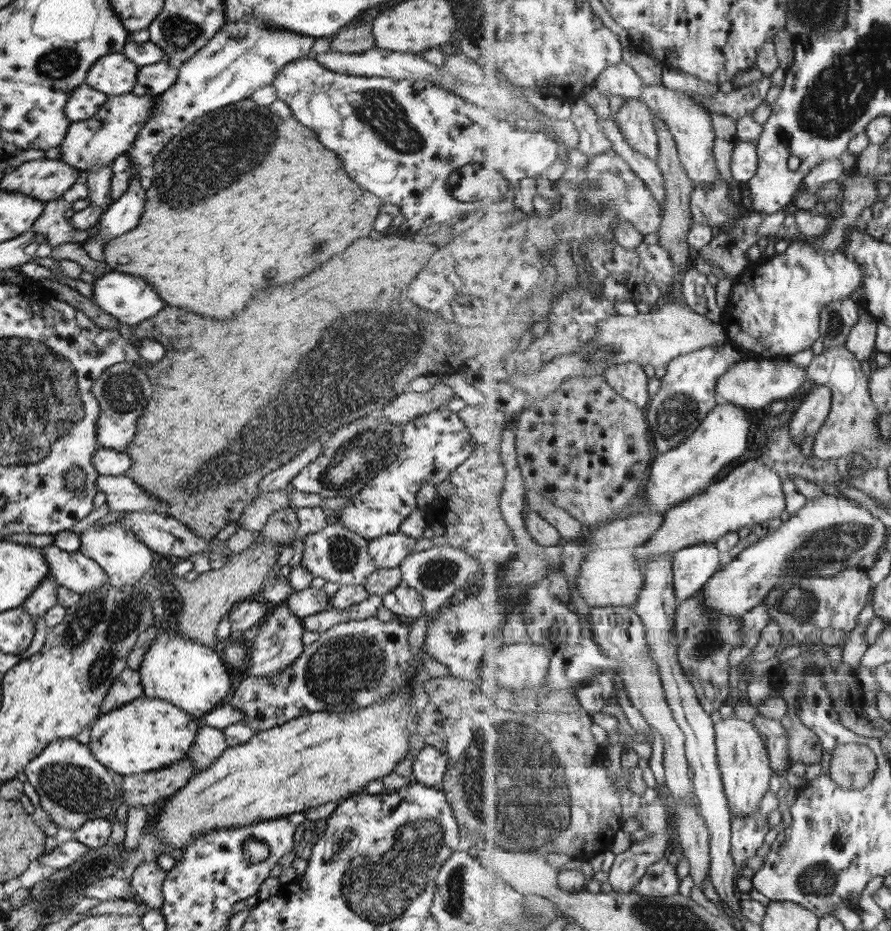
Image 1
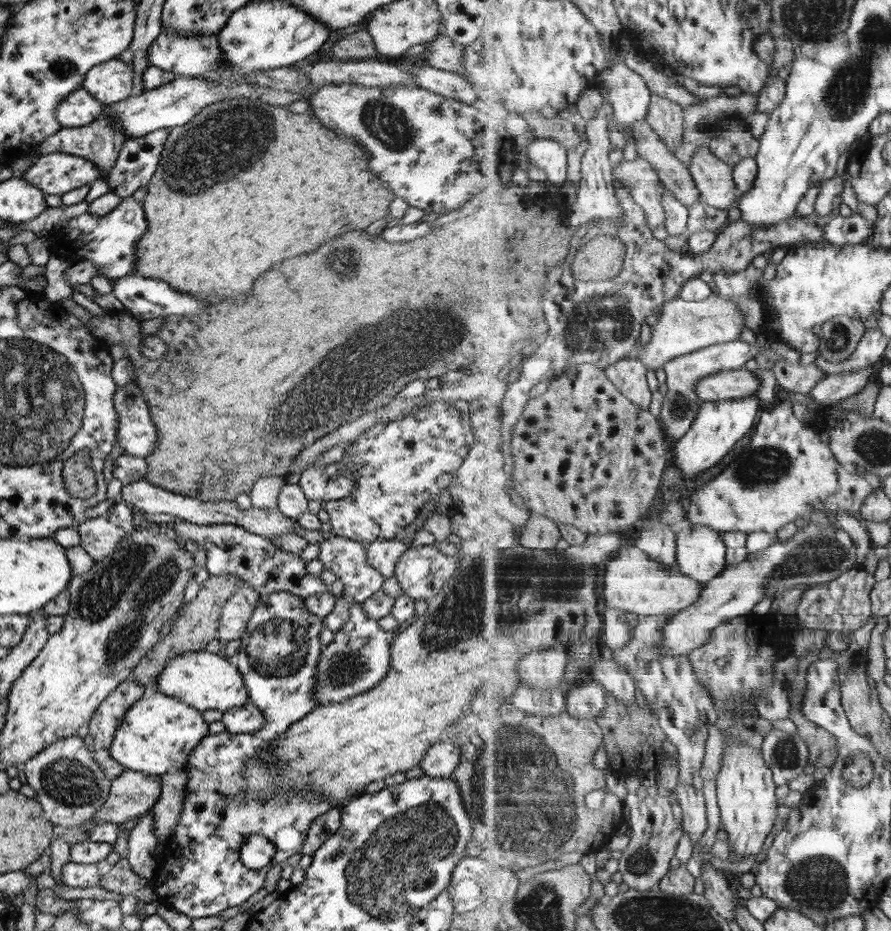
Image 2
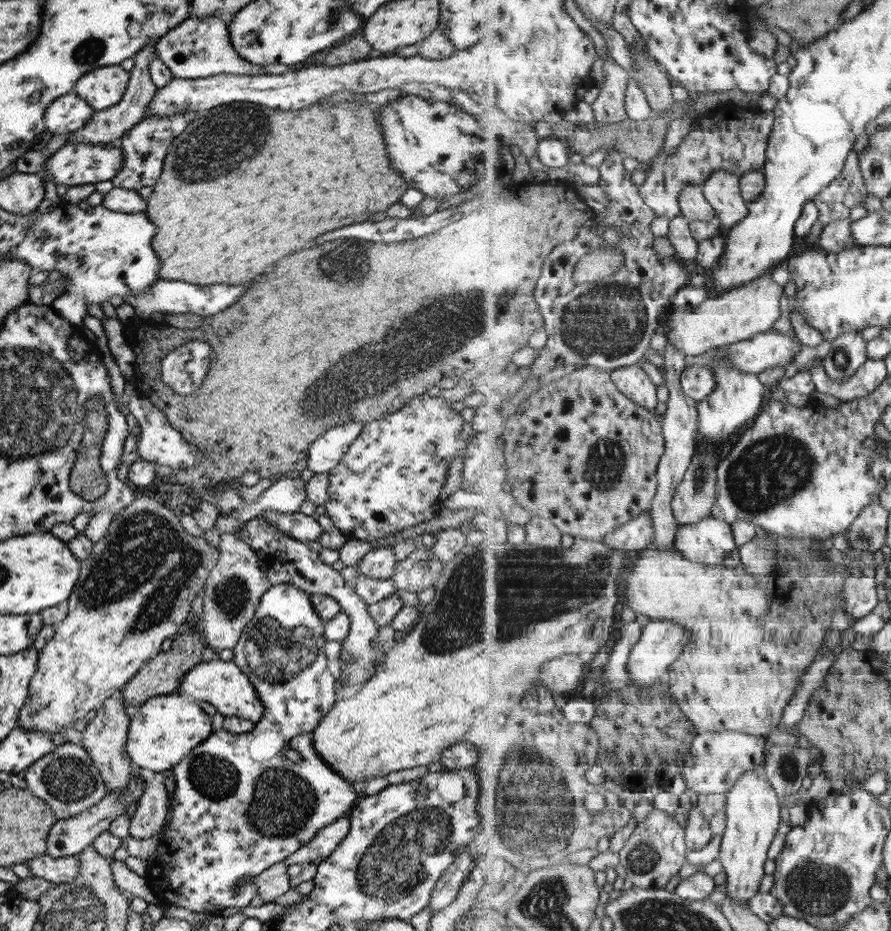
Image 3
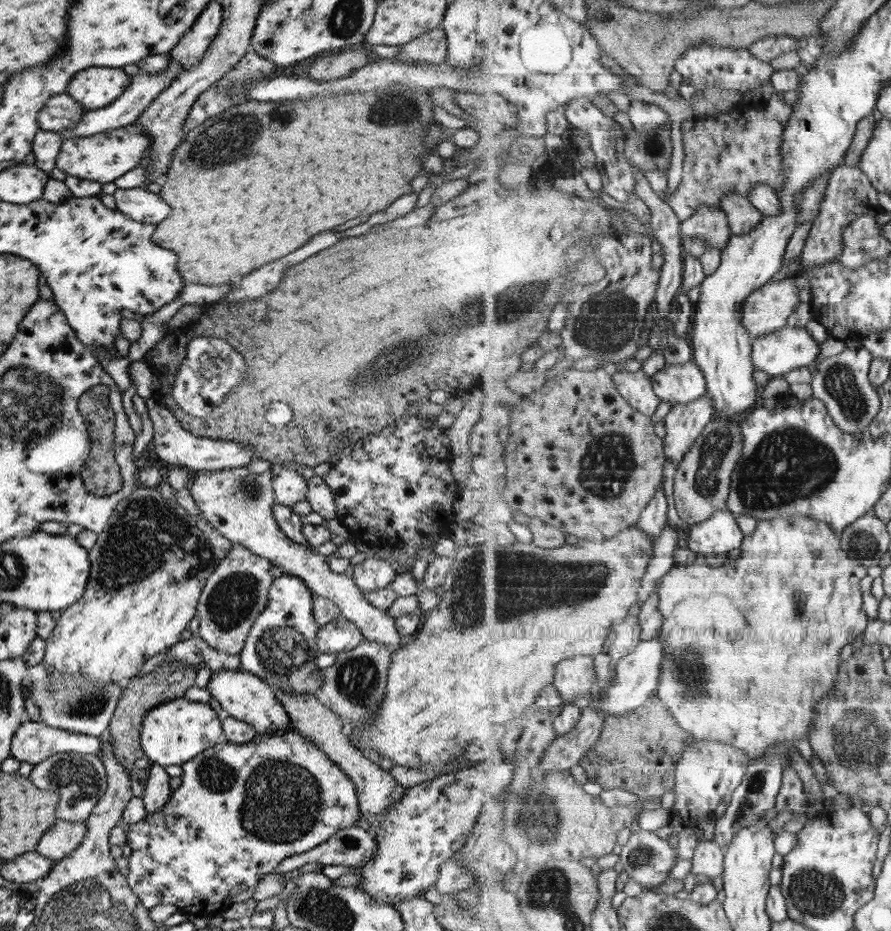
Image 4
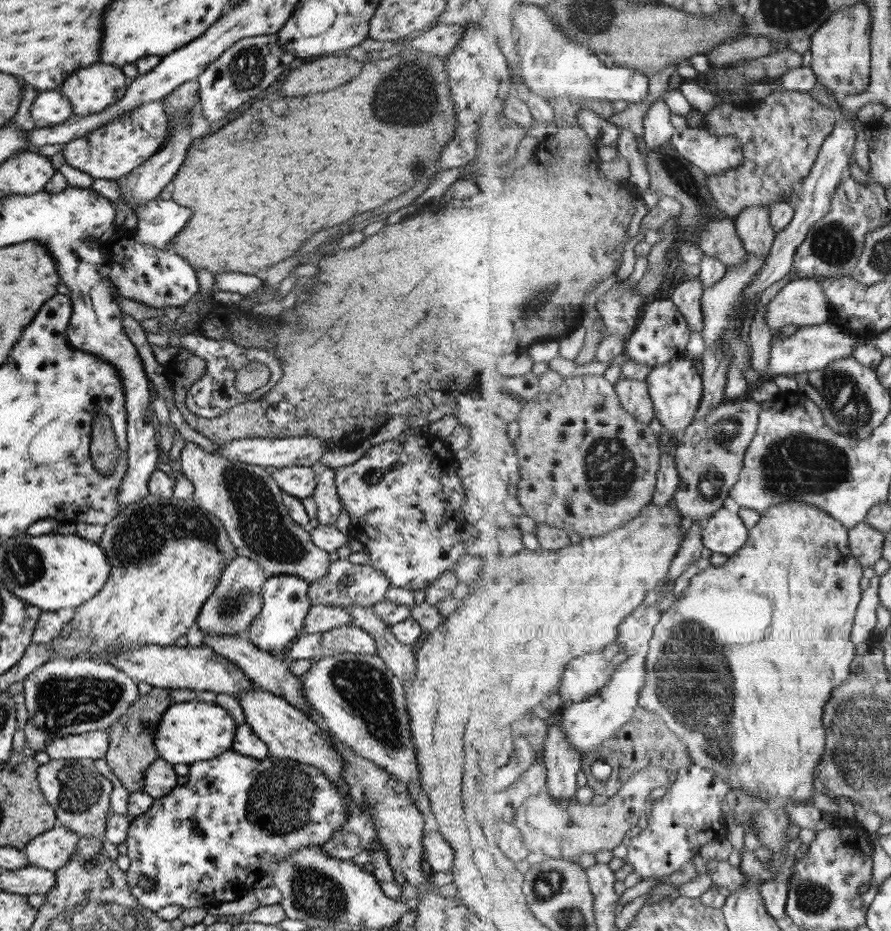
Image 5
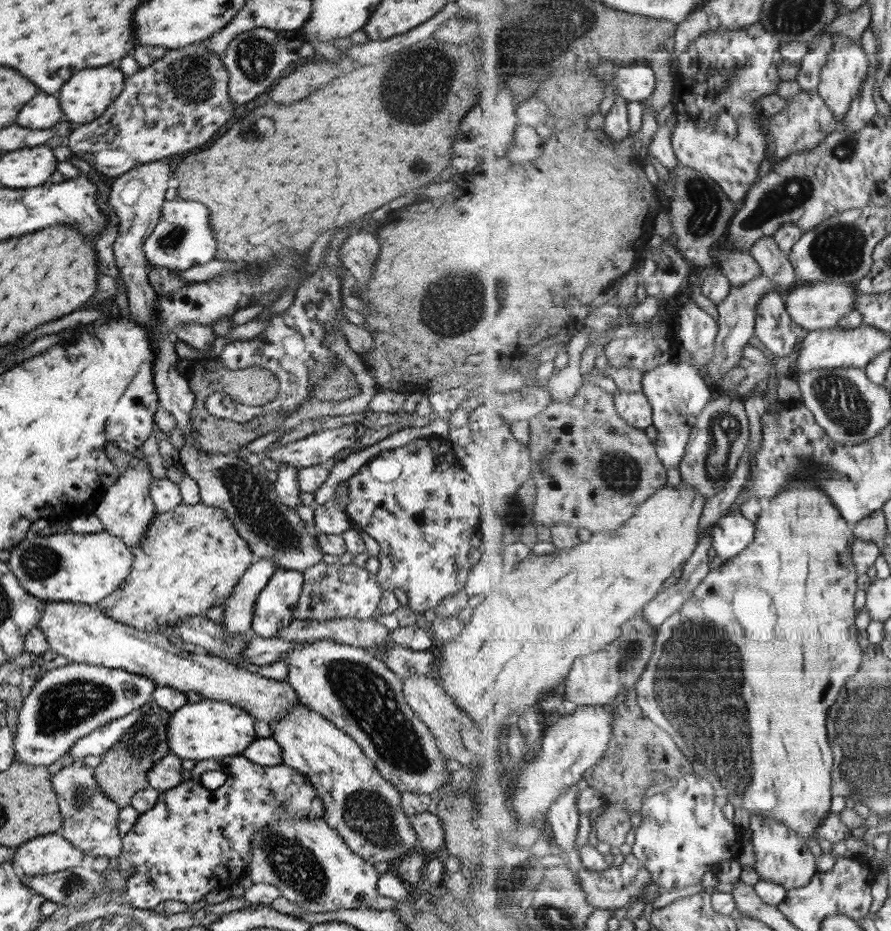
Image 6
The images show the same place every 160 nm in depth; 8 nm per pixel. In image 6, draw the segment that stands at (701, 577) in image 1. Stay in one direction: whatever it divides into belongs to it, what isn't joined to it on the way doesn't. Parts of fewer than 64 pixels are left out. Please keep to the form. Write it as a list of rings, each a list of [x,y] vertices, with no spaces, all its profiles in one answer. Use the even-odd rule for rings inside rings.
[[[741,510],[722,517],[713,530],[712,546],[723,561],[743,553],[756,538],[757,528],[753,521],[745,518]]]

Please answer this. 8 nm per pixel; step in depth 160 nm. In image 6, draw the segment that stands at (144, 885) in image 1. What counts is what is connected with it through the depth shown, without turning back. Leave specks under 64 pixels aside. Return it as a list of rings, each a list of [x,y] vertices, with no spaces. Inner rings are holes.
[[[169,752],[146,772],[148,786],[159,793],[177,786],[182,779],[181,760]]]

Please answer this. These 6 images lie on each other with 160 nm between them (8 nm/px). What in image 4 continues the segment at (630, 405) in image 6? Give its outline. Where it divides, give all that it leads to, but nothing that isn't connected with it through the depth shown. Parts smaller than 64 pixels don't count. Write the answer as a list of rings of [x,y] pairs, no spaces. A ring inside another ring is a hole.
[[[641,370],[635,372],[617,371],[612,375],[622,395],[637,409],[651,416],[661,404],[660,396],[653,386],[652,377]]]

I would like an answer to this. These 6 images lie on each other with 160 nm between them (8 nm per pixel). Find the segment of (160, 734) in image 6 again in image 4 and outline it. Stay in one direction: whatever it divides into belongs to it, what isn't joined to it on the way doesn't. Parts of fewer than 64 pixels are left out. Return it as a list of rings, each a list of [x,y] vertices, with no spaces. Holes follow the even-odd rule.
[[[165,660],[144,675],[136,675],[131,682],[125,682],[123,690],[120,692],[116,707],[112,712],[107,730],[110,736],[111,751],[115,758],[121,763],[124,771],[130,777],[130,789],[133,796],[141,794],[148,778],[148,770],[152,762],[143,754],[139,746],[139,727],[143,715],[154,706],[172,701],[174,698],[184,696],[184,692],[191,686],[206,689],[211,671],[206,666],[202,666],[196,672],[195,667],[178,663],[177,661]]]

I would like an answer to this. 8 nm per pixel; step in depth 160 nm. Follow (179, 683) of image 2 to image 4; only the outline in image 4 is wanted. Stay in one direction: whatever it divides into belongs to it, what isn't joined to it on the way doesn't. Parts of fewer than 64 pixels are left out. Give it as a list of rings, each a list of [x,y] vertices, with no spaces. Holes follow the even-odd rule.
[[[219,669],[211,673],[206,689],[229,717],[252,726],[257,735],[293,729],[286,710],[275,698],[275,690],[251,673]]]

